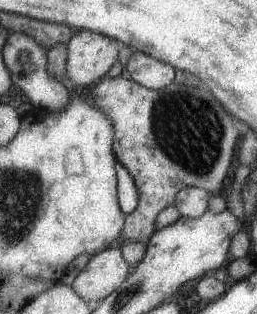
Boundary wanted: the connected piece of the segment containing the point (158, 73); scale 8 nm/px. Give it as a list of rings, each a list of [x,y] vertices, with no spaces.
[[[140,51],[131,52],[123,69],[127,77],[147,89],[161,89],[173,79],[175,73],[173,67],[145,56]]]

